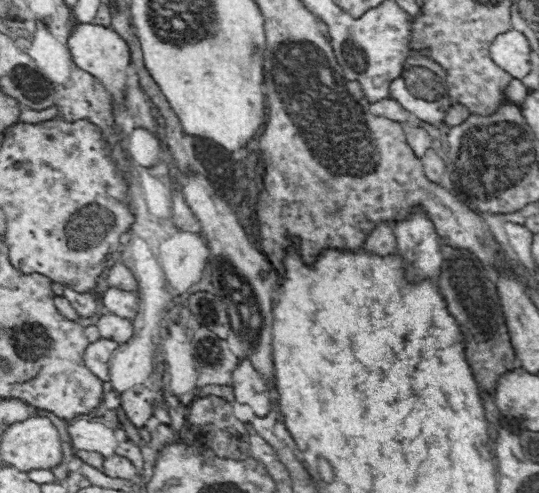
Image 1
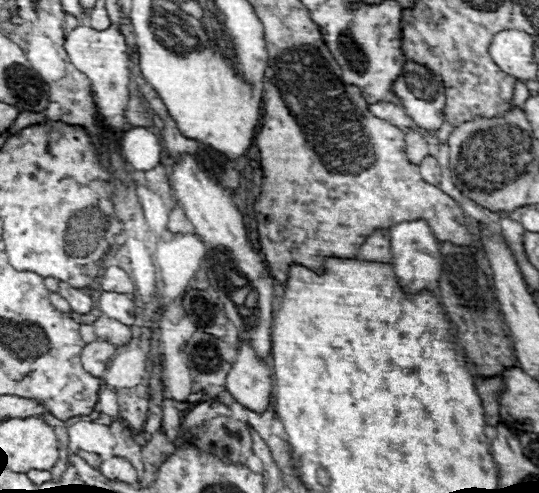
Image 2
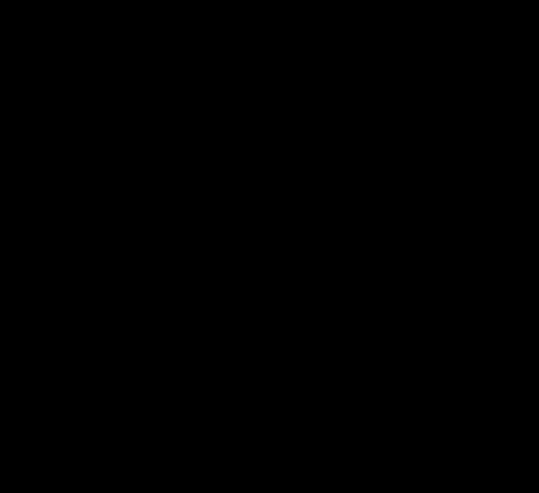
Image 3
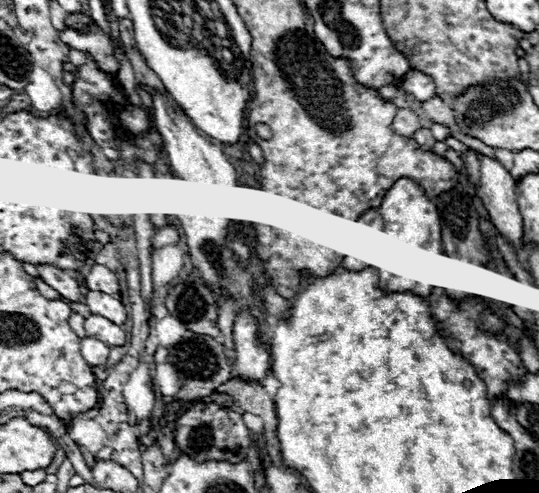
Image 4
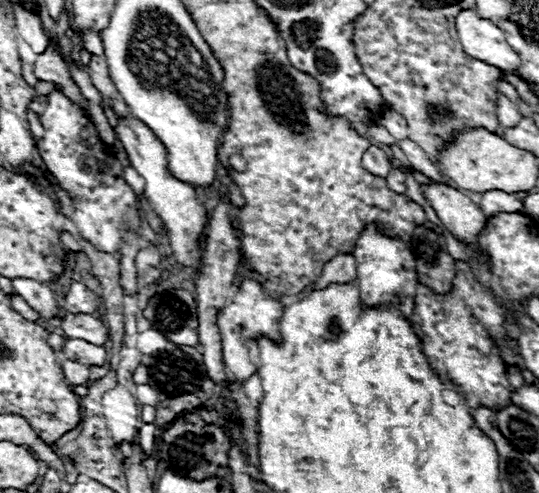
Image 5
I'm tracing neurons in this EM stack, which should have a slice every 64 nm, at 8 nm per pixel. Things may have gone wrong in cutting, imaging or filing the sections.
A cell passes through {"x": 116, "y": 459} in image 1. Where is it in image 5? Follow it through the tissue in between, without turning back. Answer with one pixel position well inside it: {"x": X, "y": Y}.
{"x": 88, "y": 491}

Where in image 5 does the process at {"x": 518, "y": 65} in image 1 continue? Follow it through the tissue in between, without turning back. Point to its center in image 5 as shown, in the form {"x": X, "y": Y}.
{"x": 482, "y": 40}

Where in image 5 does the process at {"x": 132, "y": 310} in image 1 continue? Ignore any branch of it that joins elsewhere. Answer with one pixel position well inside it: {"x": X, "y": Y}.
{"x": 77, "y": 326}

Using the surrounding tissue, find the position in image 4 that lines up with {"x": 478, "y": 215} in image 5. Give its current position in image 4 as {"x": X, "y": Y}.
{"x": 505, "y": 173}

